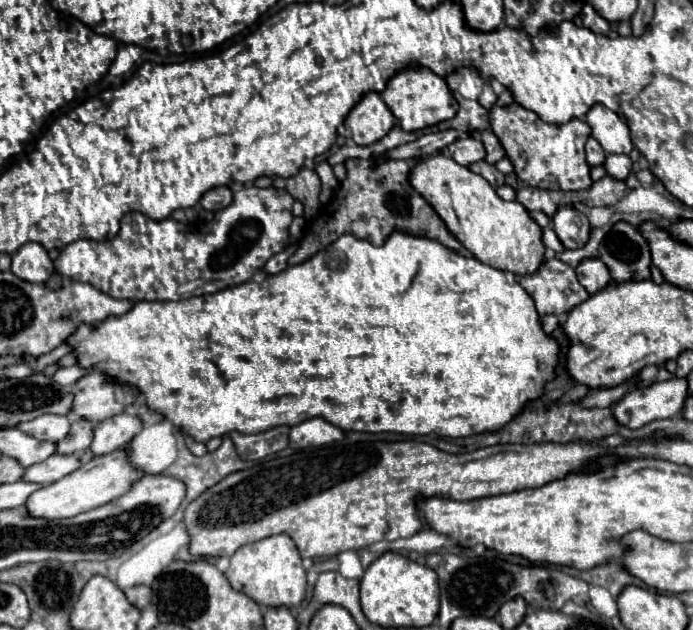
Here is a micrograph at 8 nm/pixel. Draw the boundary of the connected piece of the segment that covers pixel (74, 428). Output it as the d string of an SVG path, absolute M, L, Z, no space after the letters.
M77 418L73 424L71 424L71 430L69 430L69 436L61 442L57 442L57 454L81 454L83 450L89 448L93 440L93 424L85 424L85 420Z

